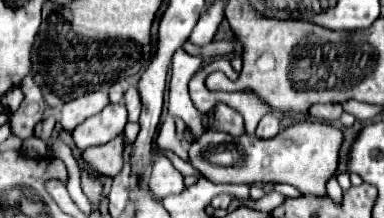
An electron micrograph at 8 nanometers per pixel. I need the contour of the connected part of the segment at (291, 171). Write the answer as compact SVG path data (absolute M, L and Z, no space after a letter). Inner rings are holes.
M299 120L293 122L291 126L287 126L281 134L277 134L277 138L269 138L269 140L261 140L257 136L237 136L233 138L231 134L219 132L219 130L205 130L201 136L197 136L191 146L189 146L189 164L201 172L203 178L221 184L259 184L259 182L269 182L269 184L291 184L295 188L301 190L301 194L317 194L323 196L325 194L325 182L337 174L337 156L339 156L339 148L343 142L343 134L341 130L337 130L335 126L327 124L327 122L319 122L319 120ZM213 156L223 156L221 162L213 160Z

